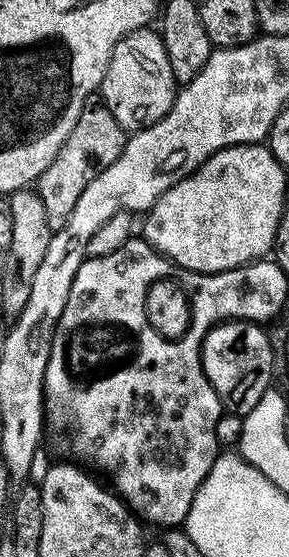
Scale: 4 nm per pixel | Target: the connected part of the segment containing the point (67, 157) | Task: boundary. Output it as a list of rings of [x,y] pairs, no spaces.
[[[104,103],[93,104],[86,104],[75,127],[71,127],[71,135],[63,143],[59,155],[55,155],[47,171],[43,171],[43,175],[35,182],[37,193],[43,199],[43,207],[47,207],[47,219],[53,230],[67,223],[79,195],[86,190],[91,179],[98,177],[104,169],[111,167],[111,163],[115,163],[115,159],[119,159],[127,140],[125,130],[115,123],[115,115],[111,115],[109,108]]]

